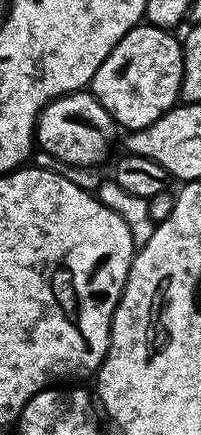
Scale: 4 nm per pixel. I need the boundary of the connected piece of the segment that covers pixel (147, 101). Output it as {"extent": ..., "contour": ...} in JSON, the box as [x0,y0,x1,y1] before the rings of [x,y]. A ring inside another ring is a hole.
{"extent":[90,26,184,131],"contour":[[[136,26],[102,60],[90,83],[91,93],[112,115],[112,121],[125,131],[141,130],[177,105],[182,84],[184,48],[175,33],[157,26]]]}

